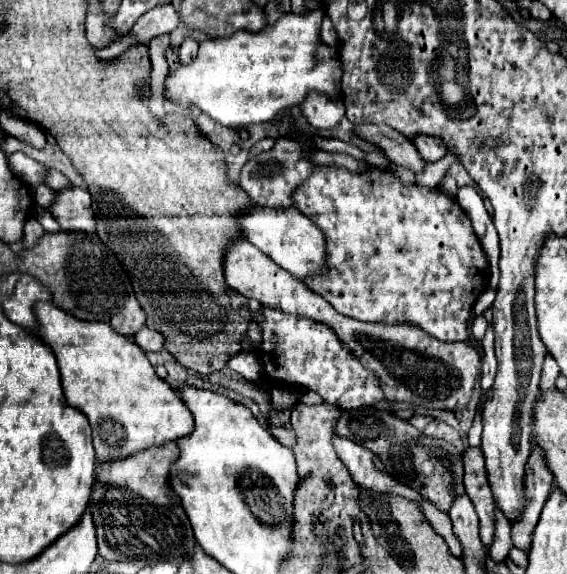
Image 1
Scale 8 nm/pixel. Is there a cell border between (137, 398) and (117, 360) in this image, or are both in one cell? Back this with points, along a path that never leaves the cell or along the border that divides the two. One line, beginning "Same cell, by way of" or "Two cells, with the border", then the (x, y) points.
Same cell, by way of (122, 379)

